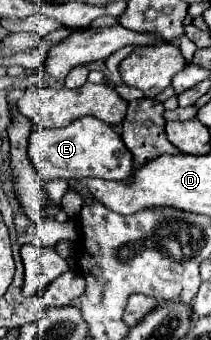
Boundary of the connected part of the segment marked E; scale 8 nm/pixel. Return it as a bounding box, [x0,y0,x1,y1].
[28,116,134,180]

